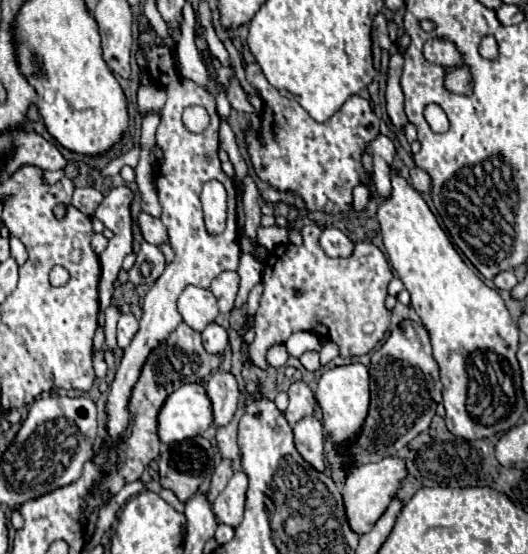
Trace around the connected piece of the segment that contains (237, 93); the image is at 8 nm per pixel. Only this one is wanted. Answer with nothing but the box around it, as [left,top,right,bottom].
[227,76,260,133]

